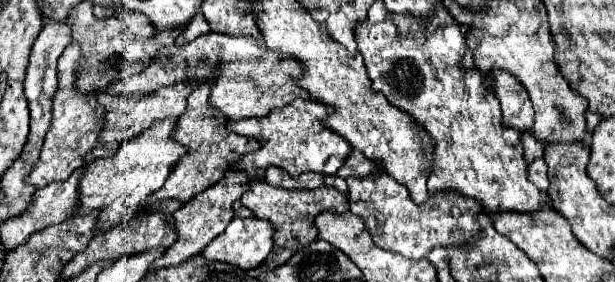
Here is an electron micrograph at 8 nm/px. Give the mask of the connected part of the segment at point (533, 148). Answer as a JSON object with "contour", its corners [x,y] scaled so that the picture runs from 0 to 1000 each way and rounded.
{"contour":[[[850,472],[847,507],[850,507],[850,528],[854,528],[854,571],[857,578],[867,578],[870,564],[883,557],[883,507],[876,507],[867,486],[867,472]]]}

